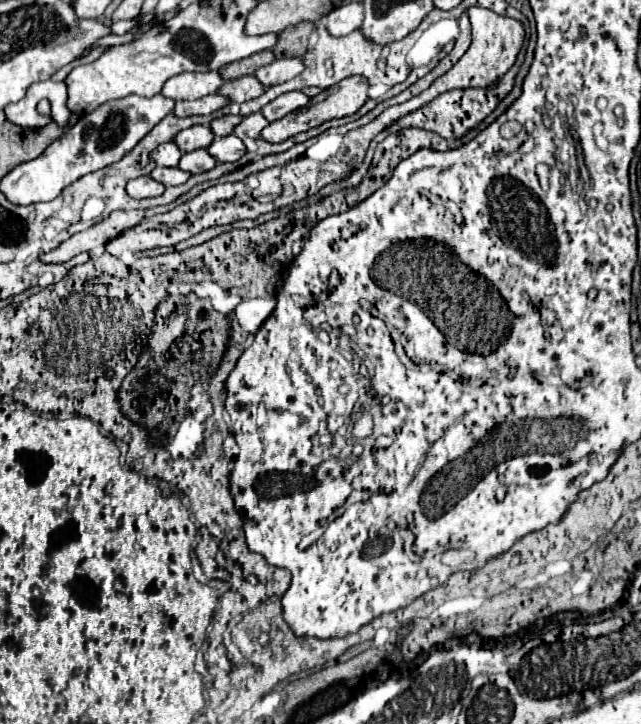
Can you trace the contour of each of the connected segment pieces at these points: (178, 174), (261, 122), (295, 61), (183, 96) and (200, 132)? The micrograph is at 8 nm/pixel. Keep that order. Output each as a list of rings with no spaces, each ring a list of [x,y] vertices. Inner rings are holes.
[[[156,166],[150,176],[154,180],[162,182],[164,186],[178,186],[178,184],[184,184],[190,178],[190,174],[180,170],[180,168],[160,168],[160,166]]]
[[[254,112],[246,118],[242,118],[242,122],[234,128],[234,134],[242,140],[244,138],[254,138],[256,140],[266,126],[268,126],[268,120],[262,116],[262,112]]]
[[[282,58],[282,60],[274,60],[268,66],[262,66],[256,70],[256,78],[268,88],[274,84],[282,84],[292,80],[294,76],[298,76],[302,72],[304,64],[302,58]]]
[[[182,72],[166,80],[162,86],[162,96],[172,100],[196,100],[208,94],[216,94],[224,80],[218,72]]]
[[[190,126],[174,136],[174,142],[182,152],[208,148],[212,144],[212,140],[214,140],[214,134],[208,126]]]

